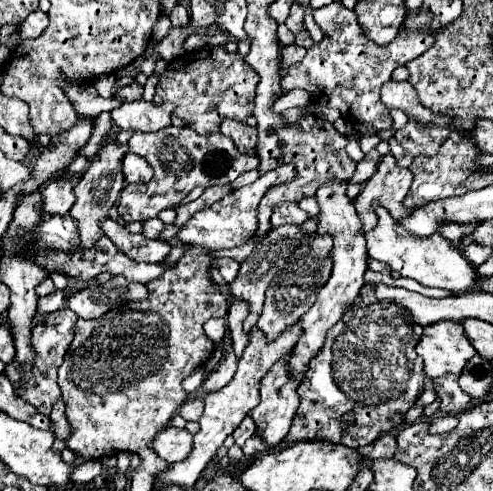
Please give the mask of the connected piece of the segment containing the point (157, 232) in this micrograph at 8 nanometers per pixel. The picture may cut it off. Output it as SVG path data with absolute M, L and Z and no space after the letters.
M149 219L143 221L143 235L149 239L161 239L161 233L165 229L165 223L161 219Z

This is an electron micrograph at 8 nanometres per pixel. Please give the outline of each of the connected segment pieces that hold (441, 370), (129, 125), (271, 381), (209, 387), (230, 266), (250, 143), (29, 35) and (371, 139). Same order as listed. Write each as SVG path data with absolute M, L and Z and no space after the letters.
M441 321L425 327L421 343L417 343L417 355L425 361L425 373L435 379L447 373L461 375L467 361L477 353L465 335L461 323Z
M141 101L133 103L123 103L117 109L111 111L113 125L117 129L127 129L127 131L159 131L171 123L171 113L173 105L163 103L163 105L153 105Z
M285 359L277 361L269 373L261 379L259 383L259 405L251 411L251 417L257 425L257 437L267 445L267 449L275 449L281 439L287 437L289 433L289 427L291 427L291 421L293 421L293 415L299 407L299 395L297 395L297 387L299 387L301 379L297 379L297 383L289 383L289 375L285 375Z
M229 353L225 359L221 359L219 367L207 375L207 379L203 381L201 389L203 389L205 393L219 391L221 387L225 387L225 385L233 379L235 371L237 371L237 357L235 357L233 353Z
M219 257L219 259L215 259L215 265L219 267L219 273L221 273L221 277L223 277L227 283L231 283L231 281L237 277L239 263L237 263L235 259L231 259L231 257Z
M223 119L221 133L231 137L233 143L237 143L239 151L245 151L247 155L257 153L257 129L255 127L249 127L247 123L233 121L233 119Z
M41 9L33 11L27 15L27 19L21 23L21 27L17 29L17 37L19 41L25 41L25 39L35 39L39 37L49 25L49 17L47 13L43 13Z
M361 133L359 135L359 143L361 143L361 149L363 153L369 153L372 149L375 149L375 145L379 143L379 135L377 133Z

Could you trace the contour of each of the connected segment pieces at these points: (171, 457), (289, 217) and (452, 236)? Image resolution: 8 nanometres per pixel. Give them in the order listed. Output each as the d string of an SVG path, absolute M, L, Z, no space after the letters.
M167 427L165 431L161 431L161 435L157 435L151 447L167 463L177 463L189 455L191 445L193 445L193 435L187 429Z
M281 203L273 209L271 225L279 227L279 225L287 225L287 223L301 223L307 219L309 219L309 215L297 203Z
M445 227L445 231L441 231L441 235L445 235L453 245L457 245L461 241L461 237L471 235L475 227Z

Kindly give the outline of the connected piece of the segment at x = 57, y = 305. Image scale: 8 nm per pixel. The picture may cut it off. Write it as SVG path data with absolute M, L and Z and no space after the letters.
M57 289L55 293L51 295L45 295L45 297L39 297L39 305L37 305L37 313L49 313L49 311L57 311L61 309L65 303L67 303L67 291L65 289Z

